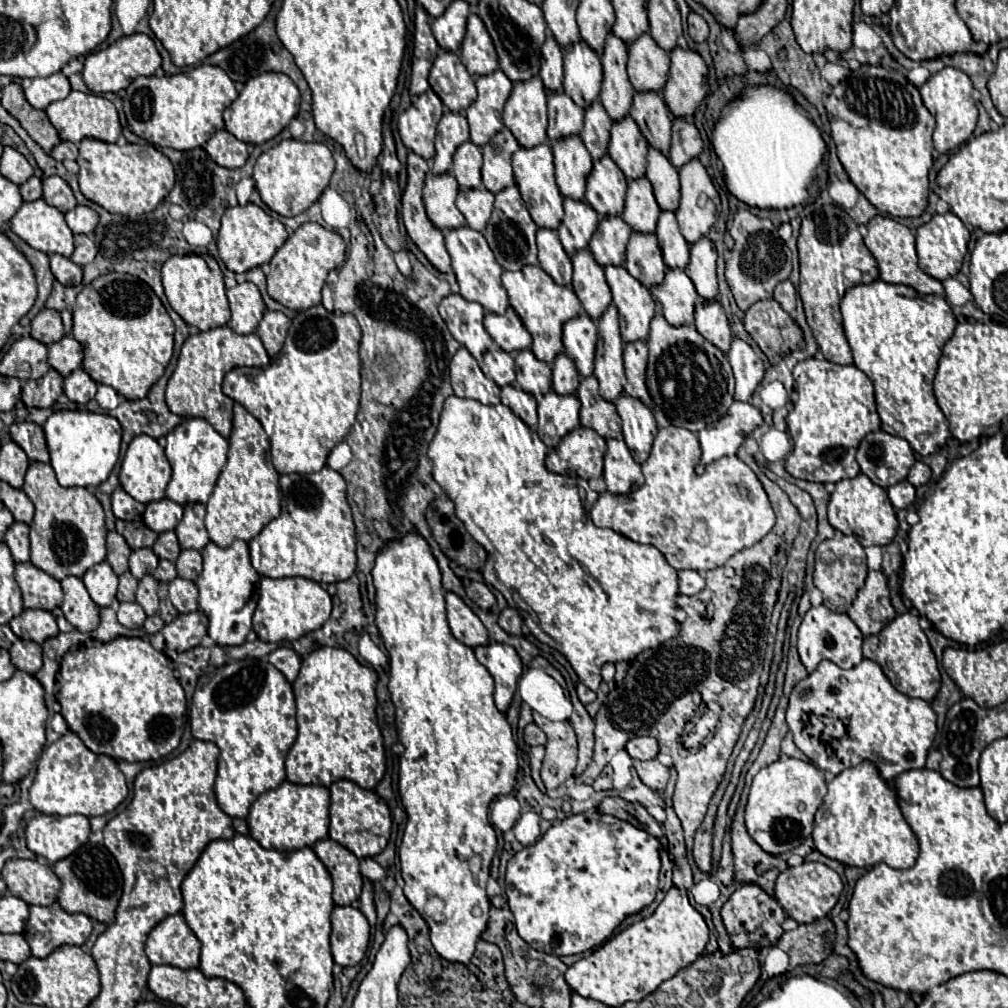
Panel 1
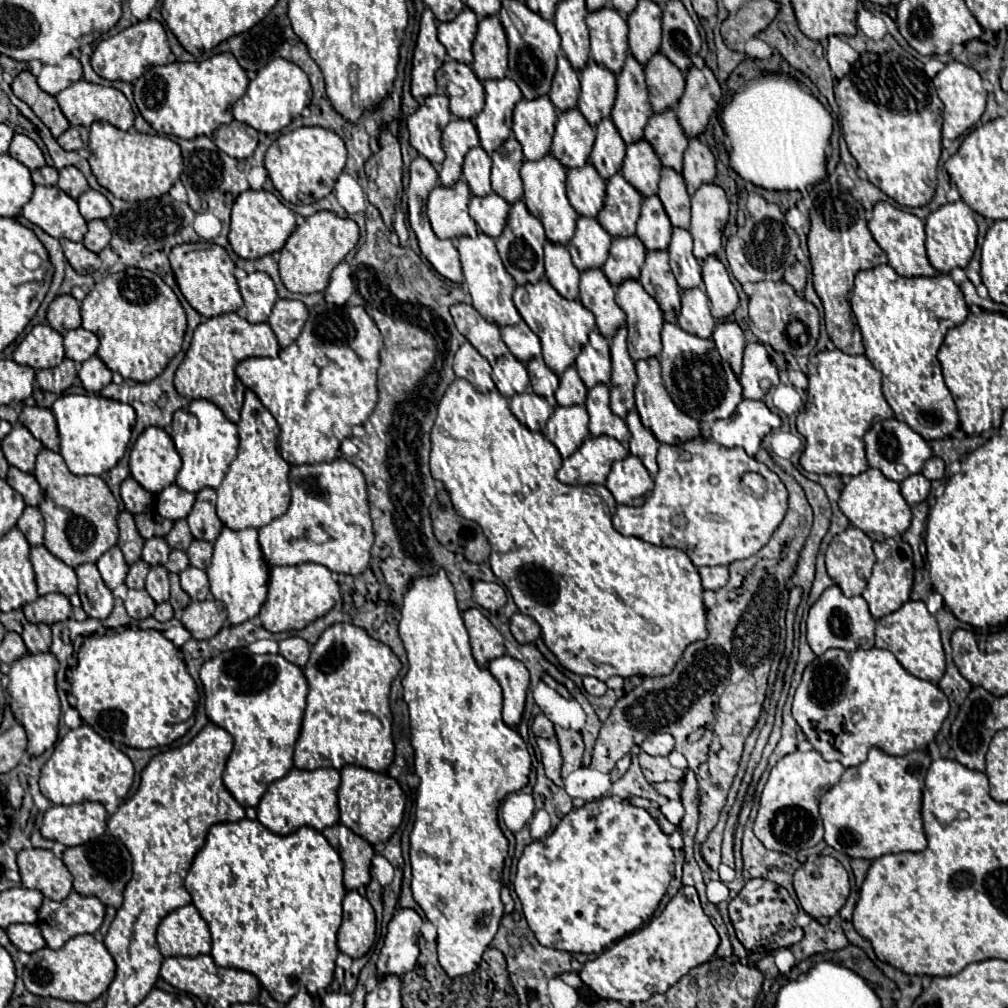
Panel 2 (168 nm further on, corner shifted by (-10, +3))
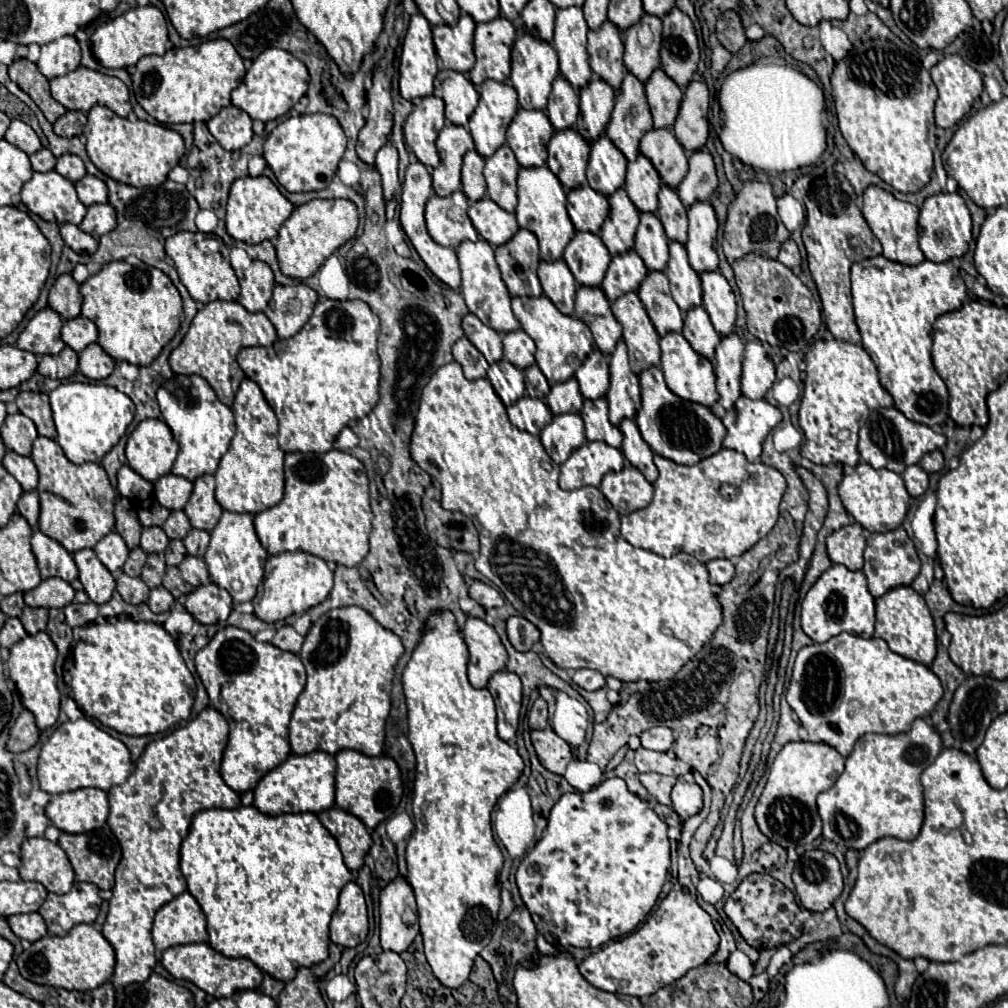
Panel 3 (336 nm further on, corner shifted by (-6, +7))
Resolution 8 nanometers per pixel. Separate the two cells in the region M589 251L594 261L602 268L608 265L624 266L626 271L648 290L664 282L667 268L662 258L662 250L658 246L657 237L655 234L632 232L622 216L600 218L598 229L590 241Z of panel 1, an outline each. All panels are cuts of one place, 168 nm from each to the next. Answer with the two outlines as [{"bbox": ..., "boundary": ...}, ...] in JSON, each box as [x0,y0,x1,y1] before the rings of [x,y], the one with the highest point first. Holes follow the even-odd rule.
[{"bbox":[589,216,632,268],"boundary":[[[622,216],[600,218],[598,229],[589,244],[594,261],[602,268],[624,266],[626,249],[632,229]]]},{"bbox":[624,232,666,290],"boundary":[[[633,232],[626,249],[624,268],[648,290],[664,282],[666,265],[655,234]]]}]

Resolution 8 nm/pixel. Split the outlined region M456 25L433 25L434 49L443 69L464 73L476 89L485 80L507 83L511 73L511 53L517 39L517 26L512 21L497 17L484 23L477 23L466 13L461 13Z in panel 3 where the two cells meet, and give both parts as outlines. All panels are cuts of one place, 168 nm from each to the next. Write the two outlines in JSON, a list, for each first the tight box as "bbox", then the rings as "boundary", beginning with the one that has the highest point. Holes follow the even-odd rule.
[{"bbox":[433,13,477,73],"boundary":[[[461,13],[456,25],[433,25],[434,49],[443,69],[464,73],[476,63],[473,39],[477,22]]]},{"bbox":[467,17,517,89],"boundary":[[[497,17],[476,24],[473,39],[476,63],[467,72],[467,77],[476,89],[480,89],[485,80],[507,83],[516,39],[517,26],[506,18]]]}]

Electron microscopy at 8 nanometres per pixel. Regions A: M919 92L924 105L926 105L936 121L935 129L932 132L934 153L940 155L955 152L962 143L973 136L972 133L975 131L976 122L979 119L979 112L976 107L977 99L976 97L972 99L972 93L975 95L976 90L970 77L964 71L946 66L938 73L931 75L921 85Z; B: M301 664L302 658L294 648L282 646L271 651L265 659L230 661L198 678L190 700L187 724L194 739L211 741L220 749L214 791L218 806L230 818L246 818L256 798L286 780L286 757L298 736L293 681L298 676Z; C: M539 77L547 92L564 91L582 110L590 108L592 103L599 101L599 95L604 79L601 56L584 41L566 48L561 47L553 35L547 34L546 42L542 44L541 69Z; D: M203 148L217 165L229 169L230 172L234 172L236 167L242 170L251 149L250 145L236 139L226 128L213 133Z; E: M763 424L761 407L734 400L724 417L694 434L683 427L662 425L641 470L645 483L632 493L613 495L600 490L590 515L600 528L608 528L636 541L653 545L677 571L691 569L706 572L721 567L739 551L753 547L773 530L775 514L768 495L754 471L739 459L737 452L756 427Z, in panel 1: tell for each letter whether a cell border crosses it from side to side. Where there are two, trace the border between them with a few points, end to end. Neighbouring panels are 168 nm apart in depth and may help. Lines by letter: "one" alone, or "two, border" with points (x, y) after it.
A: one
B: two, border (265, 659), (271, 662), (292, 684)
C: two, border (563, 48), (562, 69), (563, 89)
D: one
E: two, border (697, 434), (701, 454), (695, 469), (699, 473), (717, 458), (727, 455), (736, 456)

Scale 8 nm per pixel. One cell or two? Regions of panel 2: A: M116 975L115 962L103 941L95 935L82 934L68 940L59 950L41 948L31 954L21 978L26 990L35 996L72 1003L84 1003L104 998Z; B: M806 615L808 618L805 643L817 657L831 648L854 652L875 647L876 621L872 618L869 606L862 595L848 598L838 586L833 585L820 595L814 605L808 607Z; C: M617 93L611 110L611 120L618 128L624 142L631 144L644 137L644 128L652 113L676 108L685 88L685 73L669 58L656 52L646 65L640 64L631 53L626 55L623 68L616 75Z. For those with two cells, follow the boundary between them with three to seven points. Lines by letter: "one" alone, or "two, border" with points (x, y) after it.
A: one
B: one
C: two, border (643, 65), (644, 80), (648, 90), (650, 107), (653, 112)

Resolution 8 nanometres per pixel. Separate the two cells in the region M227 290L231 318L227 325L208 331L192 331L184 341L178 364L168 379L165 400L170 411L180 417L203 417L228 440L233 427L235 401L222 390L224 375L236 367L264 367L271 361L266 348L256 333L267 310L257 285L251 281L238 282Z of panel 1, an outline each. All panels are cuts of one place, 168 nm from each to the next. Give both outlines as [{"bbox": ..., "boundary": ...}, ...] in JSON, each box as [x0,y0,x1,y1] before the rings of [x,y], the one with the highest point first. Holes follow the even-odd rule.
[{"bbox":[227,281,267,335],"boundary":[[[251,281],[237,284],[227,290],[231,311],[231,318],[227,325],[240,335],[255,333],[267,307],[257,285]]]},{"bbox":[165,325,271,440],"boundary":[[[228,325],[208,331],[192,331],[184,341],[178,364],[168,379],[165,400],[170,411],[180,417],[203,417],[228,440],[233,427],[233,406],[235,401],[222,390],[224,375],[236,367],[264,367],[271,357],[257,333],[240,335]]]}]

